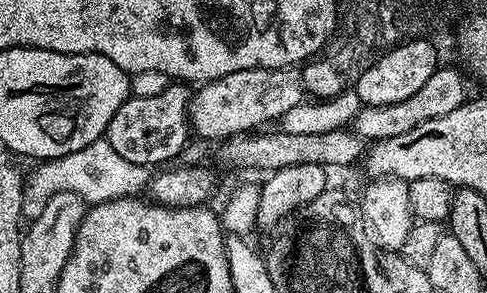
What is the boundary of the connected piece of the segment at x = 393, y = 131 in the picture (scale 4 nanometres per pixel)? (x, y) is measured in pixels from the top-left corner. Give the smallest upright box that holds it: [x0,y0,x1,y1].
[353,67,468,142]

